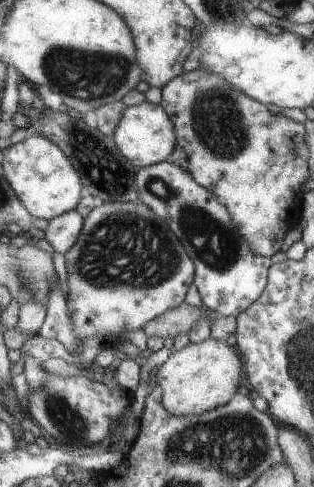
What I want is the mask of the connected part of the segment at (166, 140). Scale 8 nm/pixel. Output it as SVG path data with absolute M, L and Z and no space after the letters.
M147 101L139 105L129 105L126 108L113 137L119 152L137 169L166 161L178 144L171 115L161 104L151 104Z

